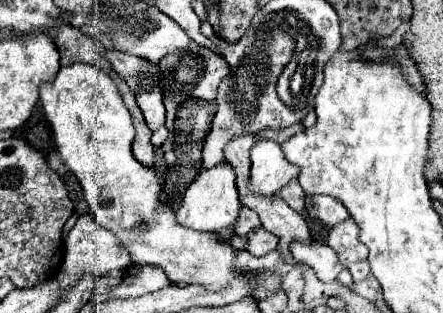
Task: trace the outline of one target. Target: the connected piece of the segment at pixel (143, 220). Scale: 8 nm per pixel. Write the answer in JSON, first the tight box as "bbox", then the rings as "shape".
{"bbox":[41,62,241,290],"shape":[[[81,62],[61,68],[61,70],[57,72],[53,84],[41,86],[41,104],[43,104],[43,110],[45,110],[45,116],[47,116],[49,124],[51,124],[51,128],[53,128],[53,136],[55,136],[54,144],[57,144],[57,148],[59,148],[59,153],[57,149],[55,151],[55,148],[53,148],[49,154],[43,154],[43,158],[47,160],[53,152],[57,152],[59,158],[63,158],[63,162],[67,164],[67,168],[77,176],[77,178],[75,177],[75,180],[79,180],[79,184],[83,186],[83,190],[81,188],[81,194],[85,192],[85,201],[88,204],[89,213],[97,220],[97,222],[99,222],[99,224],[101,224],[101,226],[105,226],[107,230],[113,230],[113,232],[121,238],[123,246],[125,246],[125,248],[129,250],[129,254],[131,254],[133,264],[155,264],[155,266],[161,266],[161,268],[165,270],[167,278],[169,278],[173,284],[201,284],[201,286],[205,286],[205,288],[209,288],[209,290],[221,290],[221,288],[225,288],[233,278],[237,278],[237,276],[241,274],[241,270],[235,268],[237,250],[231,246],[231,240],[221,240],[221,238],[219,238],[217,234],[213,234],[213,232],[197,232],[197,230],[185,228],[185,226],[181,226],[181,224],[177,222],[173,210],[159,208],[159,206],[161,206],[161,198],[159,198],[161,186],[159,186],[159,182],[157,182],[157,176],[155,176],[153,168],[141,166],[141,164],[133,158],[133,154],[131,154],[131,142],[133,142],[133,138],[135,138],[135,128],[133,128],[133,122],[131,122],[131,114],[129,114],[127,106],[123,104],[123,98],[121,98],[121,94],[119,94],[119,88],[117,88],[115,80],[113,80],[103,68],[97,68],[97,66],[93,66],[93,64],[81,64]]]}

